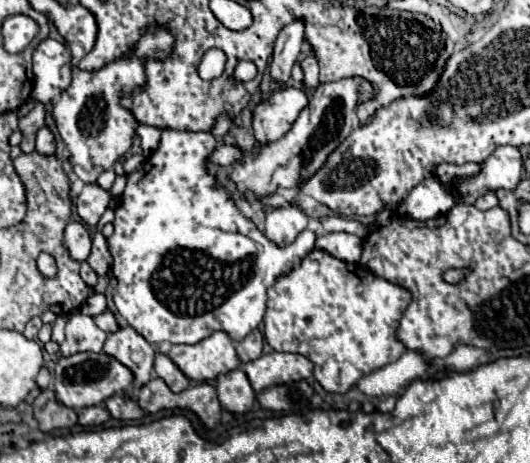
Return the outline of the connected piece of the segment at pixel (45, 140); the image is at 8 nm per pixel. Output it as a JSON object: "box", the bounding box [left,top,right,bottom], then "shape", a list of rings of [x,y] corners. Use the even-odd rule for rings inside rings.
{"box":[37,127,55,157],"shape":[[[43,127],[37,133],[37,153],[45,155],[45,157],[55,153],[55,139],[53,139],[53,133],[47,127]]]}

